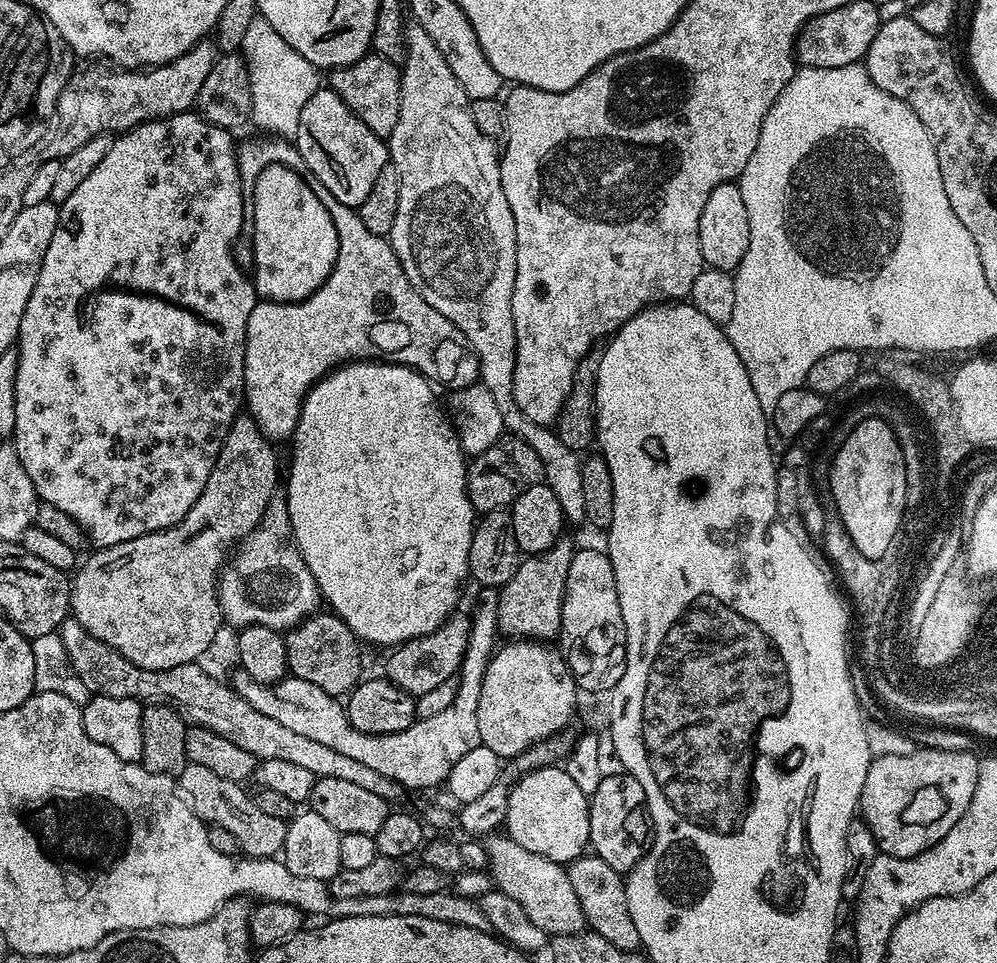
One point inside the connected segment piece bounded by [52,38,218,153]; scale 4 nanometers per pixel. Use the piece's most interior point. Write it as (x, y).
(107, 102)

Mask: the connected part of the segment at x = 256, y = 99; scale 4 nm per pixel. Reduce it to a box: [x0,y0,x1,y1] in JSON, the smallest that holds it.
[240,18,322,142]

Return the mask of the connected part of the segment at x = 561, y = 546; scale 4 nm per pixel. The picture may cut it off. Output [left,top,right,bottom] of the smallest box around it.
[498,538,574,642]

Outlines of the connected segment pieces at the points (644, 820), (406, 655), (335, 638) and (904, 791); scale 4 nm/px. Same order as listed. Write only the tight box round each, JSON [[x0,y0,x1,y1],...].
[[588,771,650,874],[383,614,468,696],[283,611,364,698],[858,746,981,856]]

